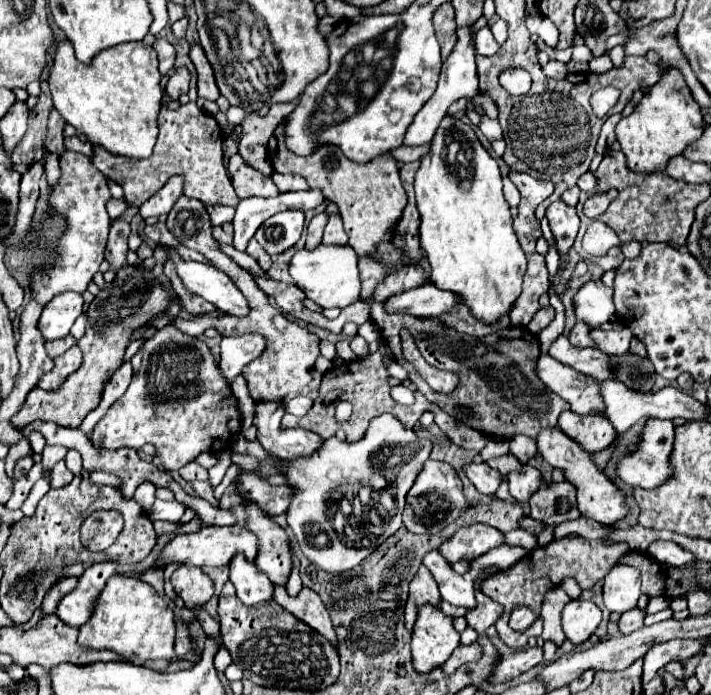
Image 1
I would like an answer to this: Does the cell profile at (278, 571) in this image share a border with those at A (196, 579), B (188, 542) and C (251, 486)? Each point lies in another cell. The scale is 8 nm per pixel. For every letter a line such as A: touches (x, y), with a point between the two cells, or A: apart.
A: apart
B: touches (256, 539)
C: touches (259, 506)

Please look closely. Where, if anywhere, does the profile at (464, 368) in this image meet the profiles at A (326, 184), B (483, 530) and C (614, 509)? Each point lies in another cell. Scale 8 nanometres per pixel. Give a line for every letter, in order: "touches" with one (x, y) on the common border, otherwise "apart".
A: touches (384, 260)
B: apart
C: touches (543, 429)

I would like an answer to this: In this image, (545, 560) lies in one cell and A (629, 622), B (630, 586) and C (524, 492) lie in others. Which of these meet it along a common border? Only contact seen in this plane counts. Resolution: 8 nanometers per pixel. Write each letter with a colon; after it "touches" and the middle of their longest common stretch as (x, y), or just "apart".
A: apart
B: touches (609, 569)
C: apart

